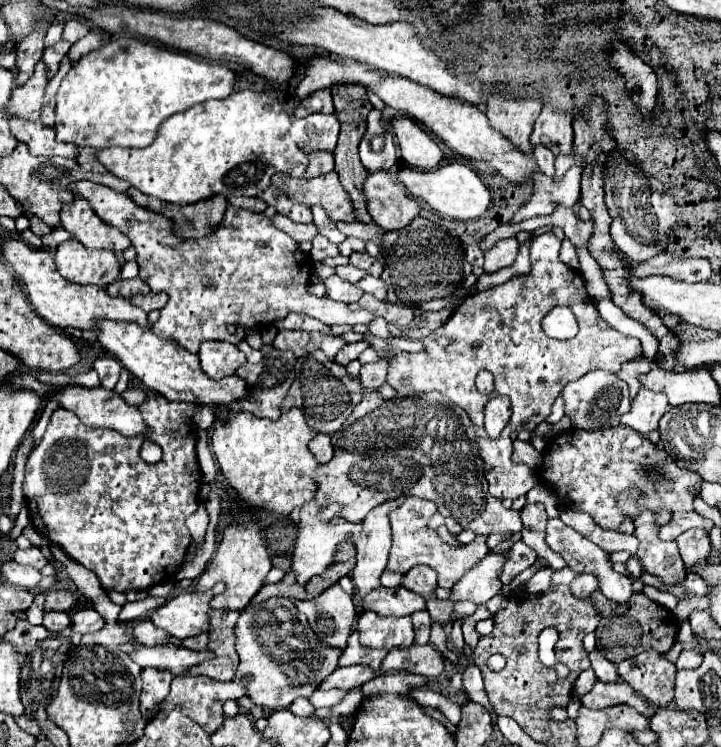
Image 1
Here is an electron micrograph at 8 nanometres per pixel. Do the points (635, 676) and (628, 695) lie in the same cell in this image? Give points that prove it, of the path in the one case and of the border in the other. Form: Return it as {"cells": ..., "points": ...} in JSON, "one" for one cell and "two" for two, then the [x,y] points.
{"cells":"two","points":[[621,681],[630,684],[642,698],[651,701],[652,704],[658,705],[660,708]]}

